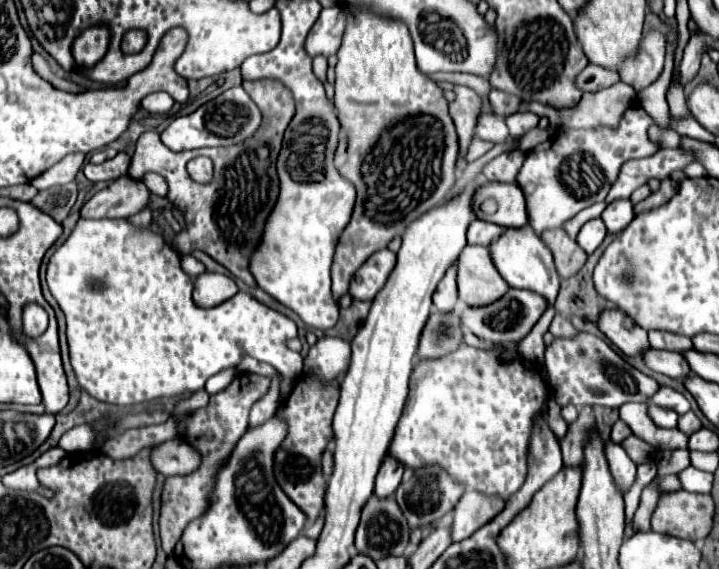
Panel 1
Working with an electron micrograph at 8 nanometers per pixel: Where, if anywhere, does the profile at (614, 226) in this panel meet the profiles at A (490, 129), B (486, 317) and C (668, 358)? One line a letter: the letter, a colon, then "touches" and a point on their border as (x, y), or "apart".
A: apart
B: apart
C: apart

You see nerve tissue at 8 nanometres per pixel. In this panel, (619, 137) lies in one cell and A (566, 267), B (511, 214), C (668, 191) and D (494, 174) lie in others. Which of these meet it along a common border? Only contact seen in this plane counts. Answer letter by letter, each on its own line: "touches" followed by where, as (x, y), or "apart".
A: touches (549, 229)
B: touches (525, 200)
C: apart
D: touches (520, 167)

